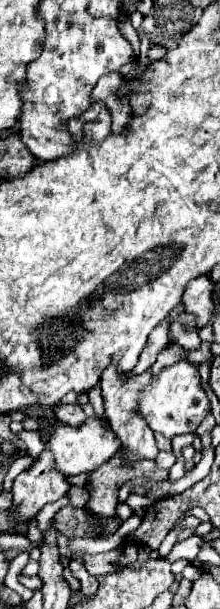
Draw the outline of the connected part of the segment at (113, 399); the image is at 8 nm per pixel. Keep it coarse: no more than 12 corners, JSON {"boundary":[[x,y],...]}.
{"boundary":[[104,370],[106,418],[130,460],[156,458],[152,428],[136,410],[150,370]]}

